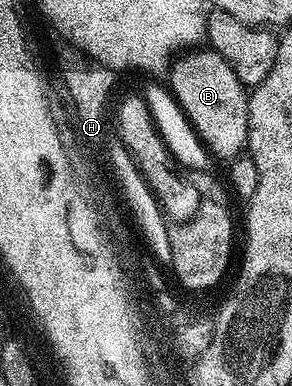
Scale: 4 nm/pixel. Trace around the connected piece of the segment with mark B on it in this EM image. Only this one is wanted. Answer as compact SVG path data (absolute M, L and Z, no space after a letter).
M201 49L186 50L172 60L167 87L208 148L208 154L232 161L246 150L249 142L249 95L235 77L232 65L218 51L197 50Z

